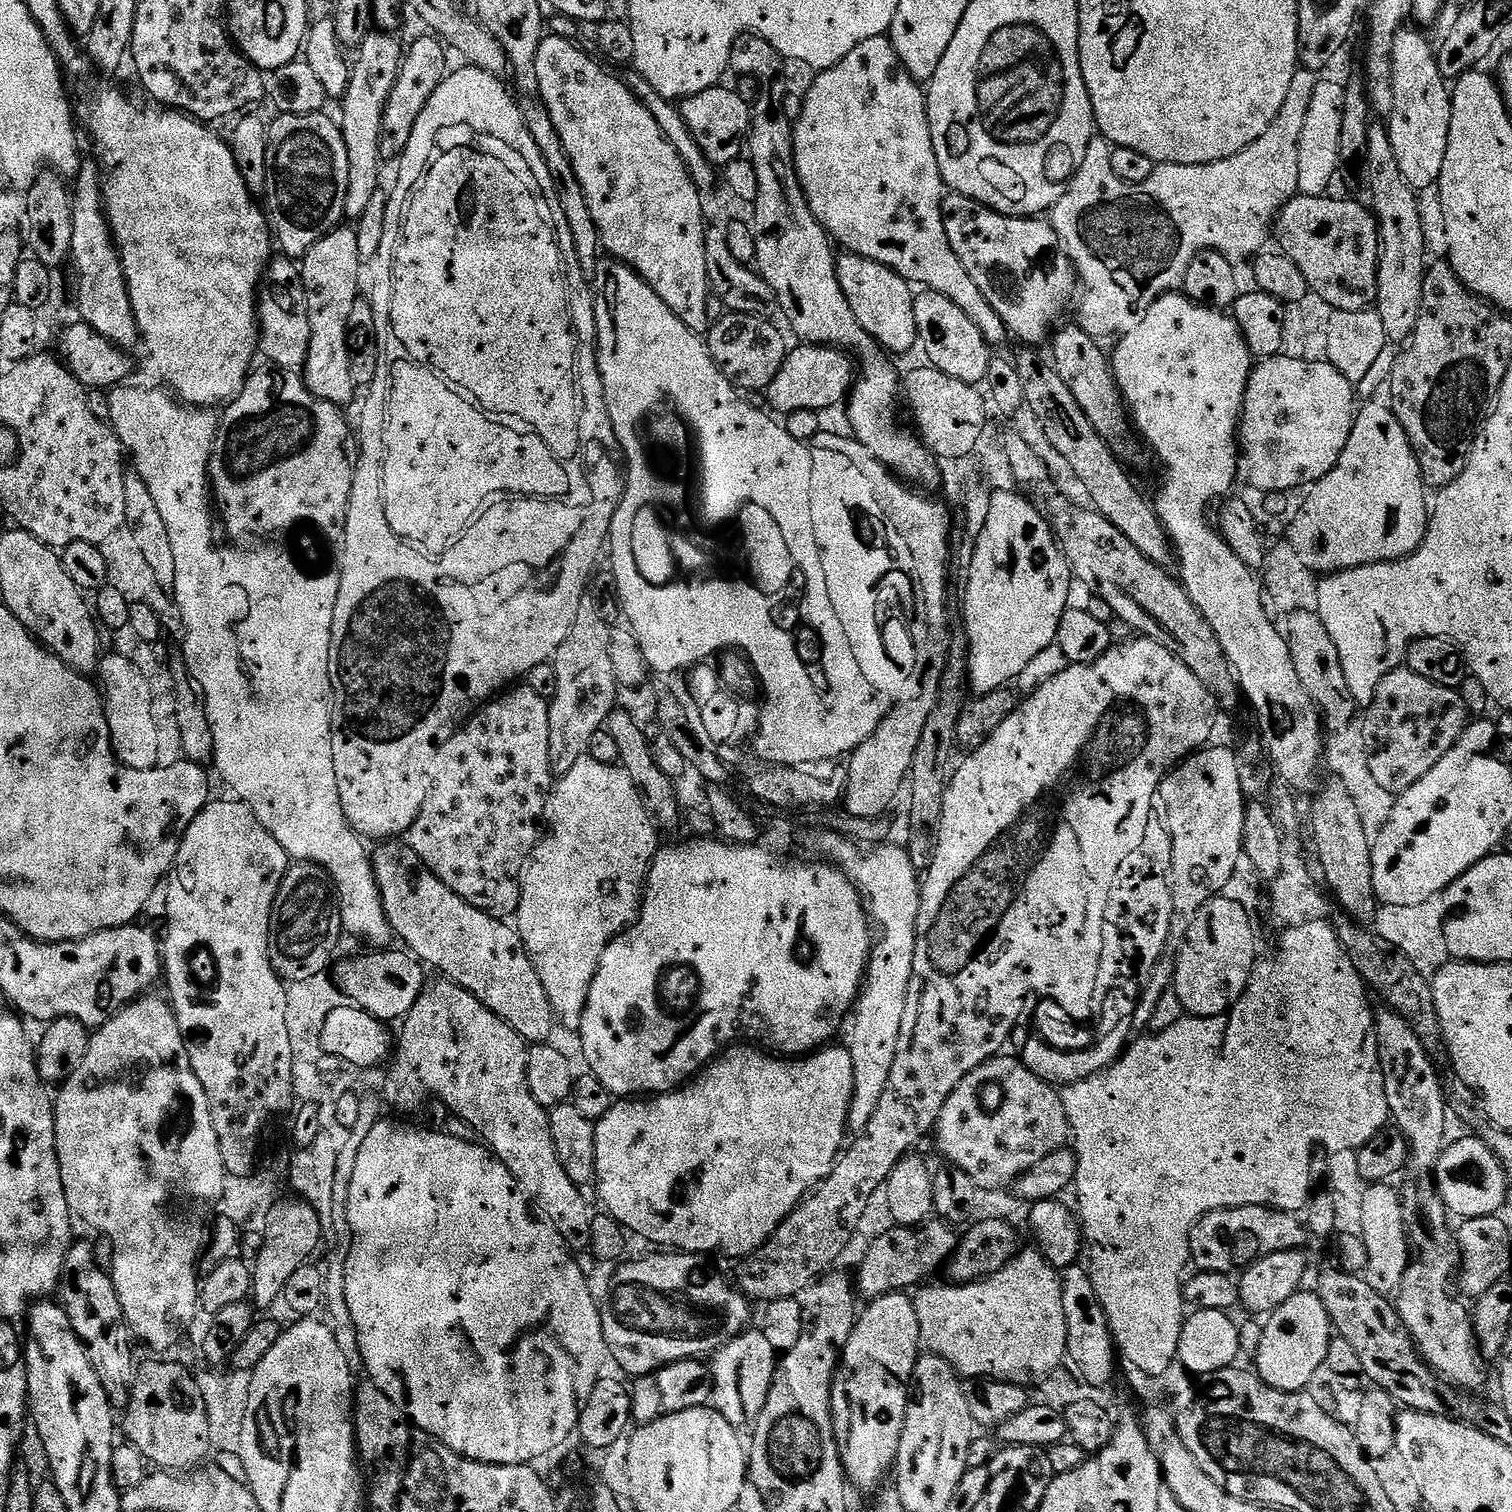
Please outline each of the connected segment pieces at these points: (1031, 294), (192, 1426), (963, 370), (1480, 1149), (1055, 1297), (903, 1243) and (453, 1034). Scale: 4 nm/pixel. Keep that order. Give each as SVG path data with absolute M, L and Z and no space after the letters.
M949 191L945 195L940 203L940 210L946 238L954 254L958 254L958 262L966 266L966 274L974 278L978 290L982 290L986 302L990 302L998 318L1002 318L1009 333L1015 339L1020 338L1021 343L1028 346L1038 346L1043 339L1045 341L1057 323L1055 320L1063 314L1072 291L1078 288L1078 277L1071 259L1064 254L1056 256L1056 248L1059 249L1061 243L1051 223L1040 218L1035 224L1031 224L1029 219L1023 223L1017 223L1014 217L1011 220L1002 220L994 215L992 208L986 208L978 201L970 199L969 196L954 191Z
M152 1360L141 1368L139 1365L128 1394L128 1406L123 1409L122 1416L123 1439L134 1445L145 1461L157 1469L188 1472L197 1469L208 1458L212 1432L210 1414L206 1412L197 1382L180 1364Z
M921 291L914 299L914 322L920 348L923 348L931 367L973 386L987 379L985 376L990 368L991 347L982 338L974 322L970 322L970 318L966 318L962 309L950 302L946 294Z
M1468 1134L1465 1140L1456 1140L1447 1145L1444 1151L1436 1160L1434 1169L1434 1183L1436 1185L1436 1195L1443 1202L1445 1209L1456 1216L1460 1216L1461 1221L1482 1218L1483 1216L1497 1215L1504 1204L1504 1199L1508 1196L1509 1177L1505 1176L1504 1168L1498 1162L1498 1158L1484 1144L1484 1141L1475 1135Z
M1037 1249L1019 1251L1006 1267L979 1280L966 1284L943 1283L921 1287L915 1293L917 1296L912 1305L918 1316L921 1345L931 1355L943 1358L961 1377L1007 1380L1010 1384L1028 1386L1051 1376L1063 1365L1060 1363L1065 1363L1068 1327L1062 1306L1060 1276Z
M939 1218L929 1219L915 1228L895 1226L874 1241L869 1253L862 1258L862 1262L855 1269L855 1291L861 1297L868 1296L867 1299L873 1301L891 1292L904 1292L912 1287L915 1289L921 1282L929 1279L927 1276L935 1268L941 1269L947 1263L957 1243L957 1229Z
M447 978L437 979L437 984L429 983L421 992L418 999L414 1002L414 1006L408 1015L404 1017L400 1028L400 1040L395 1041L394 1051L390 1056L390 1063L387 1065L388 1073L384 1076L384 1100L392 1108L397 1108L400 1112L412 1112L416 1107L419 1109L420 1104L420 1088L424 1092L432 1092L431 1094L435 1099L441 1100L442 1103L448 1107L449 1113L453 1117L461 1116L474 1131L477 1132L479 1139L490 1149L493 1156L498 1157L506 1167L510 1170L510 1174L514 1174L516 1181L520 1183L520 1190L524 1193L525 1197L537 1209L541 1208L545 1212L543 1215L546 1217L547 1223L551 1224L559 1233L560 1237L566 1242L571 1242L572 1245L580 1247L585 1243L586 1235L591 1232L593 1213L588 1212L588 1204L584 1201L584 1196L581 1189L575 1184L571 1178L566 1174L566 1170L562 1170L562 1162L556 1153L556 1147L552 1141L550 1134L550 1122L548 1121L549 1109L543 1108L539 1102L535 1100L530 1094L530 1086L526 1078L526 1062L528 1061L529 1045L521 1038L518 1033L513 1030L506 1022L502 1022L502 1018L498 1018L498 1014L494 1014L489 1008L482 1003L476 996L471 996L465 988L460 988L457 984L453 984Z

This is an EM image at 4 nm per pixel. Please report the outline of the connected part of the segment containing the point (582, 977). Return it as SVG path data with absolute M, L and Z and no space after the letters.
M587 754L580 756L579 760L574 762L574 766L562 776L555 785L550 796L548 823L550 822L550 832L541 839L536 845L535 850L530 855L527 864L521 872L521 888L519 906L514 913L514 927L520 936L524 949L531 958L532 965L536 968L538 978L546 990L546 998L552 1007L552 1015L564 1028L579 1029L584 1013L586 998L590 982L600 965L600 959L604 953L604 948L625 931L628 927L639 919L640 906L643 901L643 889L647 879L647 872L652 863L653 856L658 851L658 831L657 825L651 816L651 813L645 807L643 800L637 792L630 779L630 776L619 765L596 762Z

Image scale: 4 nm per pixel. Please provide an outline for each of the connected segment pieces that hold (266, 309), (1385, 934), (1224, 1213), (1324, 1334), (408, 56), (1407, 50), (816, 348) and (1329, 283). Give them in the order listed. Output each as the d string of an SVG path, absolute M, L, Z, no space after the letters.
M292 258L273 259L266 269L266 280L272 285L259 289L256 302L259 351L269 364L293 370L303 369L310 350L312 331L308 317L308 297L304 295L304 282L300 278L297 261Z
M1439 892L1434 898L1418 906L1400 907L1381 905L1372 918L1373 931L1411 960L1411 964L1425 979L1431 979L1450 960L1445 938L1445 918L1448 916L1446 894Z
M1242 1206L1223 1208L1208 1212L1192 1227L1188 1239L1188 1255L1193 1265L1201 1272L1227 1274L1243 1270L1263 1256L1275 1252L1294 1252L1303 1249L1306 1228L1291 1212L1280 1212L1276 1208Z
M1312 1290L1295 1292L1267 1317L1263 1325L1261 1344L1255 1350L1255 1371L1261 1380L1278 1390L1301 1389L1313 1383L1319 1367L1334 1339L1332 1320L1326 1314L1320 1297Z
M424 34L421 40L416 40L412 45L407 45L402 56L400 73L392 92L388 95L384 117L380 123L380 155L381 157L399 157L414 130L414 122L418 122L418 114L426 106L430 94L438 90L438 86L444 81L450 71L448 60L444 57L446 48L437 37Z
M1408 30L1397 33L1393 46L1392 112L1386 117L1386 127L1398 170L1413 190L1439 185L1442 162L1446 162L1452 93L1439 73L1436 58L1433 45L1428 45L1422 33Z
M804 344L789 351L782 362L782 370L774 378L774 382L766 390L766 397L781 414L810 410L817 414L823 408L832 408L849 395L854 383L854 360L849 353L839 349L818 344Z
M1327 194L1323 196L1292 197L1280 209L1274 221L1274 240L1277 240L1279 251L1302 270L1303 277L1308 283L1309 293L1322 302L1326 302L1338 311L1360 312L1371 309L1376 298L1376 270L1378 225L1376 217L1367 207L1355 204L1352 198L1332 200Z

